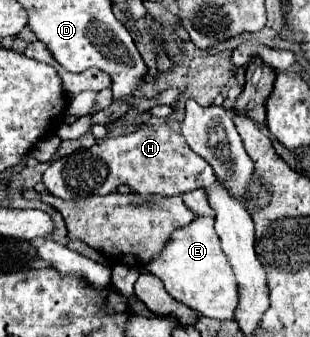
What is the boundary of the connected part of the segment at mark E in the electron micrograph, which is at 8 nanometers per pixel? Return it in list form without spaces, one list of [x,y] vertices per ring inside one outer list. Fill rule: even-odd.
[[[197,216],[191,224],[175,230],[167,244],[163,246],[161,254],[151,258],[145,268],[161,278],[165,290],[181,304],[189,306],[191,310],[199,312],[207,318],[217,320],[231,320],[237,308],[237,284],[233,270],[227,266],[225,254],[221,250],[219,236],[213,228],[213,218]]]

